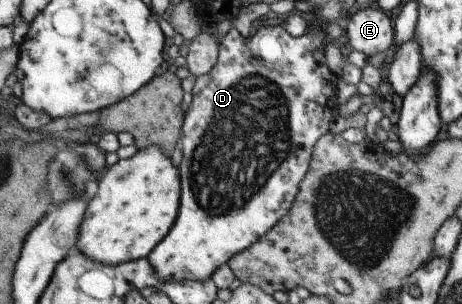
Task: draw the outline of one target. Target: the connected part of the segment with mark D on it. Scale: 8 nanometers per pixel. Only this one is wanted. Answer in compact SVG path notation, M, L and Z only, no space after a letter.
M312 16L310 22L308 30L300 37L290 36L283 26L261 27L259 23L252 23L250 28L254 29L254 32L248 42L245 40L246 36L244 34L231 27L218 44L217 60L212 69L204 75L195 77L195 84L191 90L192 99L188 112L184 116L184 141L180 141L180 193L184 193L184 197L179 197L180 217L176 217L175 227L171 229L171 232L153 249L150 257L148 257L160 278L168 281L207 280L216 268L222 267L232 256L250 247L281 217L284 217L284 214L288 213L289 207L294 201L298 184L307 172L312 148L316 140L328 132L330 122L337 117L339 106L336 94L334 94L338 78L330 72L324 58L324 47L326 47L326 39L323 34L324 23L316 16Z

